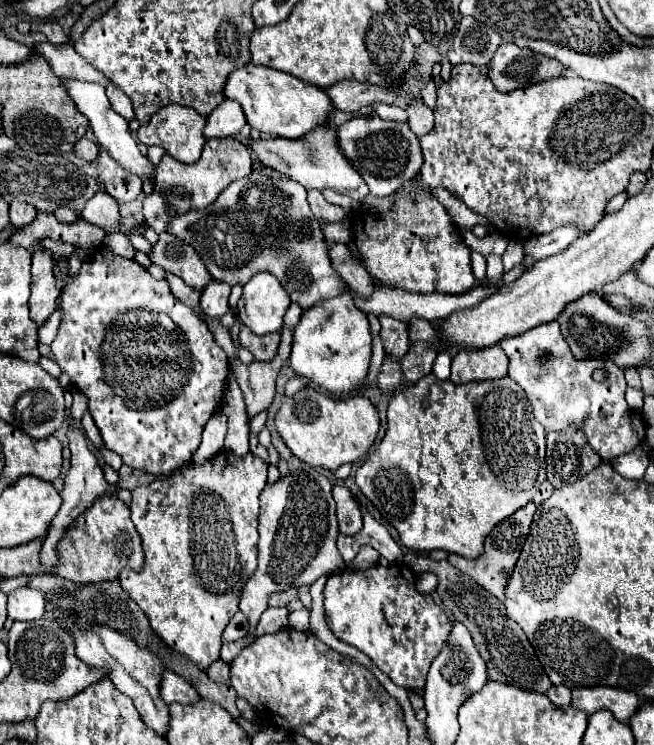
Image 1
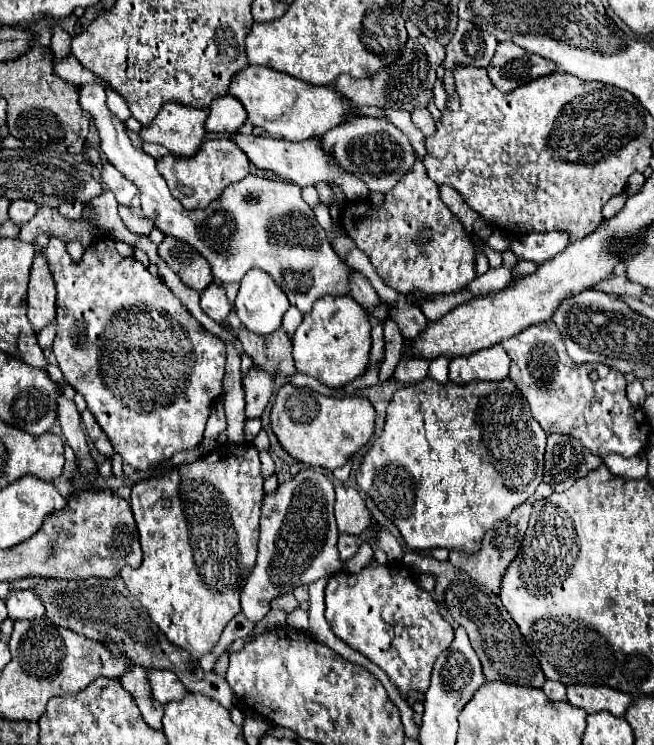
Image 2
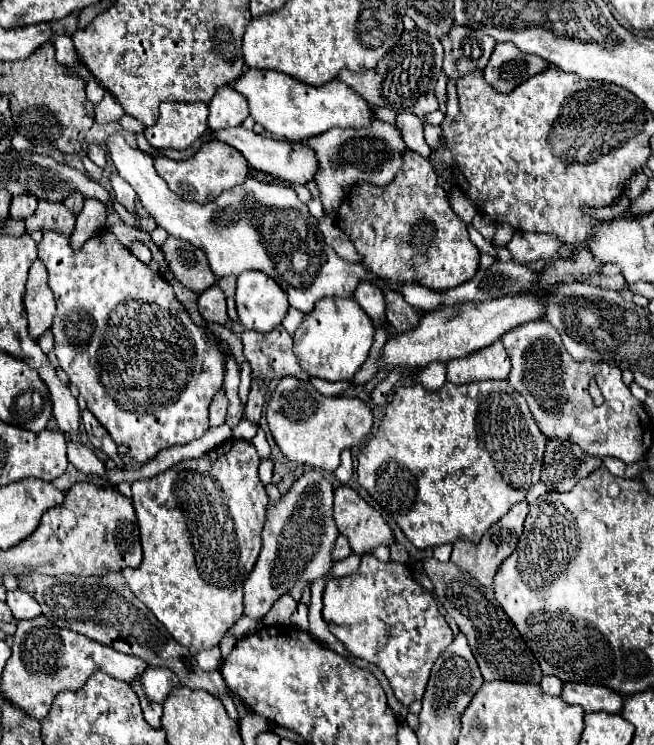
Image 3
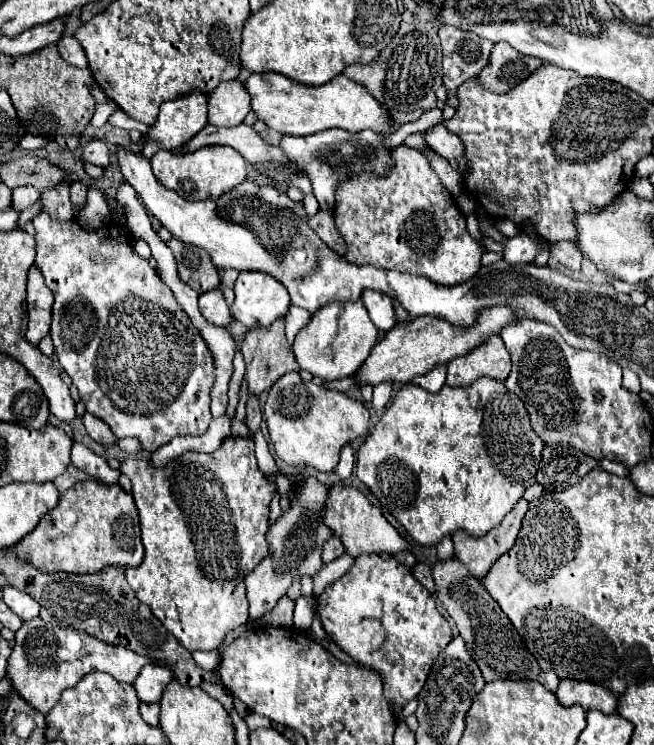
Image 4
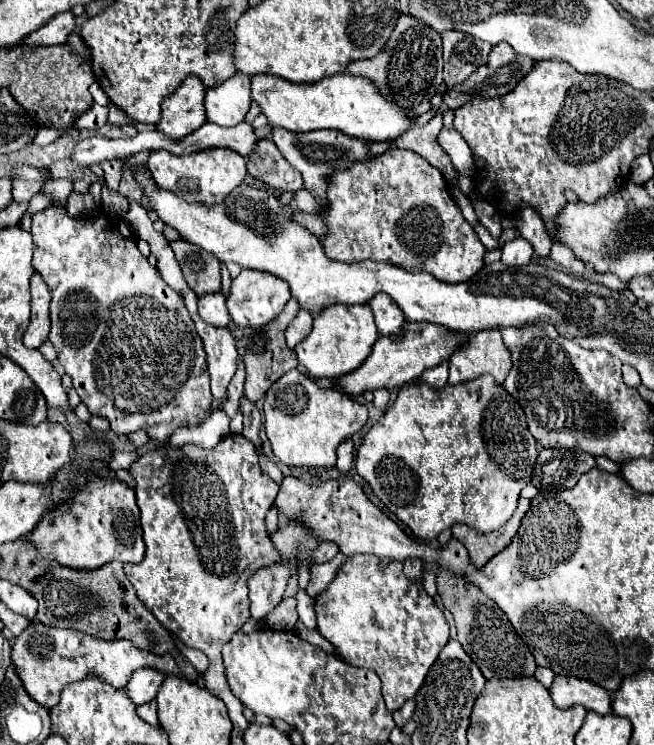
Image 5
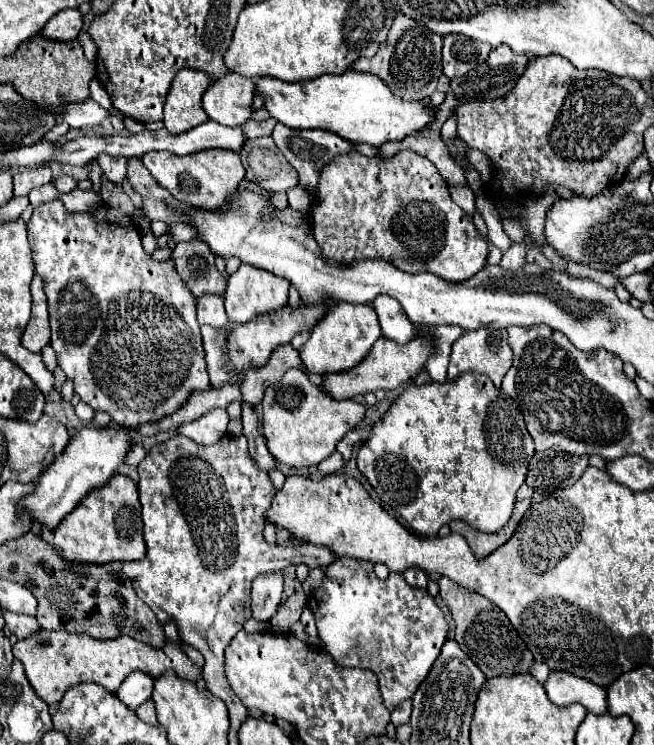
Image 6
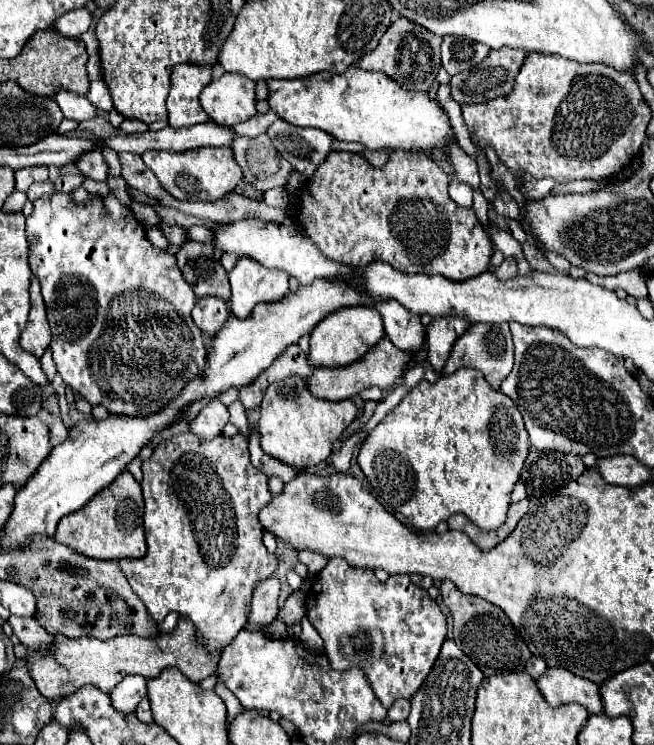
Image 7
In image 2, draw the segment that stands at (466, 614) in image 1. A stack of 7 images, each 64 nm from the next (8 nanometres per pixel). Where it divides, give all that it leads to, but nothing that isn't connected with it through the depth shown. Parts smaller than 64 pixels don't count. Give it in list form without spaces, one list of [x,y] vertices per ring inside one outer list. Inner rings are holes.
[[[410,552],[404,556],[404,564],[412,566],[420,572],[434,576],[436,580],[436,600],[450,612],[450,616],[468,632],[474,652],[482,662],[482,672],[486,680],[502,680],[518,686],[534,686],[542,688],[544,672],[534,658],[530,646],[520,634],[516,622],[510,618],[506,608],[502,606],[498,594],[488,592],[482,584],[472,580],[466,572],[454,568],[450,562],[438,562],[432,556],[420,556],[418,552]]]

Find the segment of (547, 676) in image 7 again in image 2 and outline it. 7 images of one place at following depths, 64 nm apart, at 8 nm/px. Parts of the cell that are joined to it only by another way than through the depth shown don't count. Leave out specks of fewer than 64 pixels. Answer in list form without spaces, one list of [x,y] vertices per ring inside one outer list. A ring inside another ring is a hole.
[[[586,684],[566,686],[566,698],[572,706],[584,708],[588,714],[606,710],[618,718],[624,716],[626,706],[632,702],[632,698],[620,690],[606,686],[586,686]]]

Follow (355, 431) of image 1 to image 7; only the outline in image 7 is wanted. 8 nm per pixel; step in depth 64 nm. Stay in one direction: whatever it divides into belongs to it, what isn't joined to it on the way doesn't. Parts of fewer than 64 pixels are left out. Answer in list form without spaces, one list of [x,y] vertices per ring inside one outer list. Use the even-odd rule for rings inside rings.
[[[290,376],[284,382],[274,382],[266,388],[256,432],[260,434],[260,448],[272,458],[298,468],[312,468],[330,456],[332,444],[356,416],[358,408],[352,400],[318,400],[310,396],[306,382],[300,376]]]

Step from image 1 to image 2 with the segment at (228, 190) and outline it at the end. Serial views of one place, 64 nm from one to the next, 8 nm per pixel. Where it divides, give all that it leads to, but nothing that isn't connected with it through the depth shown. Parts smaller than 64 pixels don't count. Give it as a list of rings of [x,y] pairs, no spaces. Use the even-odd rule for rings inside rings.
[[[104,84],[82,86],[80,106],[94,116],[94,124],[100,132],[100,150],[108,162],[114,164],[124,178],[136,184],[144,216],[154,220],[156,228],[164,234],[194,246],[210,262],[212,274],[218,282],[240,282],[248,270],[259,268],[274,278],[290,304],[304,314],[326,294],[350,294],[352,268],[332,250],[312,208],[302,200],[298,184],[246,176],[228,186],[218,200],[206,206],[206,210],[188,210],[170,194],[166,180],[156,170],[156,160],[132,146],[124,122],[120,122],[106,106]]]

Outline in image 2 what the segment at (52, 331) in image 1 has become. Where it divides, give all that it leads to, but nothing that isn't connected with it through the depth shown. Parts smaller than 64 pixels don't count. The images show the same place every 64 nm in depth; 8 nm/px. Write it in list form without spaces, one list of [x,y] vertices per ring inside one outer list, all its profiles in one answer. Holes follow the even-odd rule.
[[[52,322],[50,326],[46,326],[44,330],[38,332],[38,344],[42,348],[50,348],[52,346],[52,340],[54,340],[54,332],[56,332],[56,324]]]

